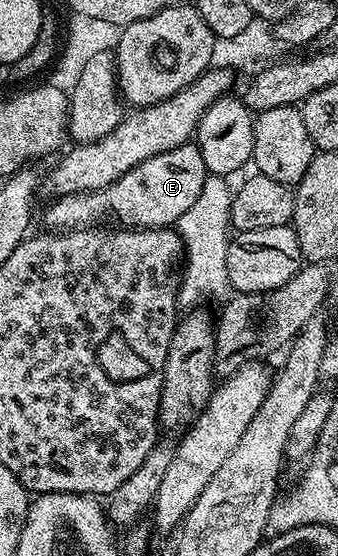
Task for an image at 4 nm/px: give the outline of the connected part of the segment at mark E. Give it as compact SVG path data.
M190 142L187 144L180 144L175 146L175 150L167 150L166 152L160 152L155 154L151 158L147 158L143 162L139 162L139 166L135 166L131 170L127 170L127 174L123 174L123 178L119 178L115 182L111 182L111 186L101 188L98 192L72 192L66 196L57 196L54 199L54 204L50 206L45 212L45 224L44 227L49 230L72 230L75 228L91 228L94 227L98 222L105 222L110 216L110 221L116 222L118 225L126 228L168 228L176 225L179 218L183 218L183 214L187 214L187 210L191 210L191 206L195 206L195 202L199 198L199 190L203 190L206 178L205 163L203 162L203 154L197 148L196 143Z

